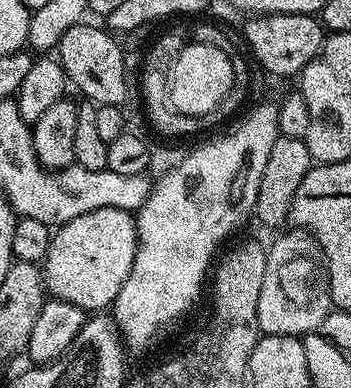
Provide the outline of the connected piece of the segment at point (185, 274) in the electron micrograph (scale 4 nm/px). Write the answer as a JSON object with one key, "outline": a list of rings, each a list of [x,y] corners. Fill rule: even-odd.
{"outline":[[[265,102],[246,116],[245,123],[238,130],[214,142],[205,142],[198,150],[191,151],[174,170],[167,171],[150,189],[149,197],[135,214],[137,251],[133,267],[127,280],[123,280],[123,288],[119,288],[119,296],[111,307],[111,317],[130,351],[151,349],[164,334],[171,333],[192,312],[193,305],[200,298],[202,301],[207,273],[219,251],[226,245],[224,242],[248,218],[254,217],[259,180],[263,180],[263,168],[267,168],[271,144],[275,144],[280,132],[277,107],[273,102]]]}

